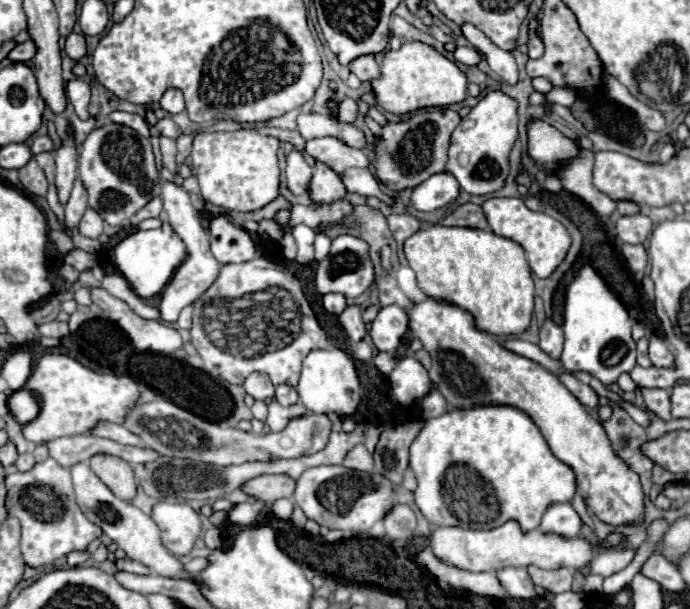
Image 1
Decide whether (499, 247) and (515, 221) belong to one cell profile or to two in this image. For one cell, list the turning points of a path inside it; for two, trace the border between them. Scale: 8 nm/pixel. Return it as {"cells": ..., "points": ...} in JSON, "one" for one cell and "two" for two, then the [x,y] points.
{"cells":"two","points":[[490,229],[499,236],[504,236],[518,242],[523,247],[533,274]]}

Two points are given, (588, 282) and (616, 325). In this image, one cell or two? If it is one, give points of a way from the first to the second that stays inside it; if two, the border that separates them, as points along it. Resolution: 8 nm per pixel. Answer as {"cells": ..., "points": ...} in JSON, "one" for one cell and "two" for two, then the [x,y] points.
{"cells":"one","points":[[600,304]]}

